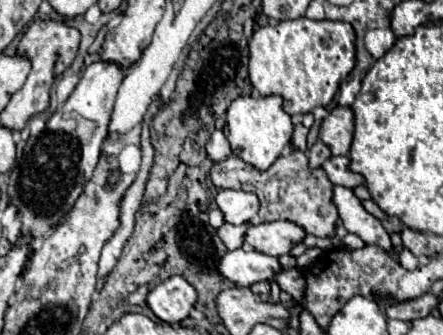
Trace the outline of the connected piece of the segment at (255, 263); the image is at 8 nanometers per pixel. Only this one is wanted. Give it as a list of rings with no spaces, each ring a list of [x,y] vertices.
[[[244,246],[228,252],[220,262],[218,270],[224,278],[232,280],[236,286],[250,286],[254,282],[272,280],[272,276],[282,272],[280,260],[258,252],[252,246]]]

